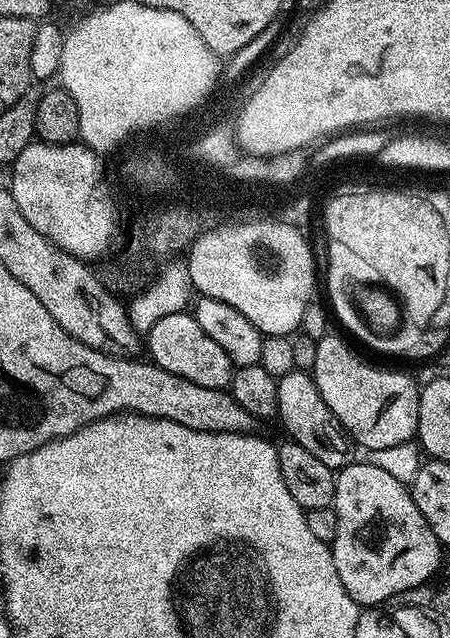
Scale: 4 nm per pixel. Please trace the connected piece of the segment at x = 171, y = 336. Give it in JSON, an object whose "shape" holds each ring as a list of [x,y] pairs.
{"shape":[[[180,311],[173,316],[163,317],[147,332],[146,351],[152,354],[149,355],[151,362],[166,369],[166,373],[186,377],[186,381],[194,381],[194,385],[203,385],[205,389],[222,391],[231,388],[234,364],[202,329],[202,325],[198,325],[195,314]]]}

